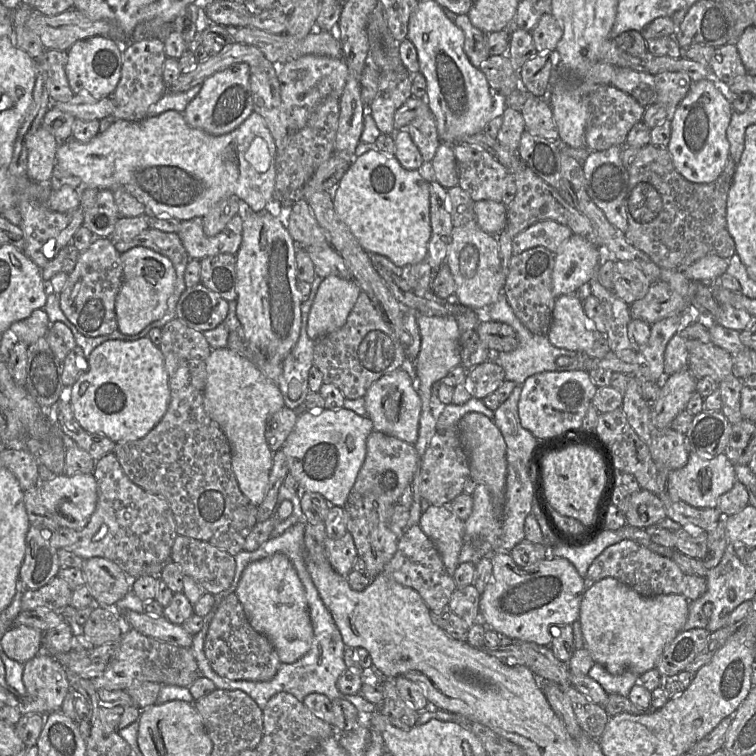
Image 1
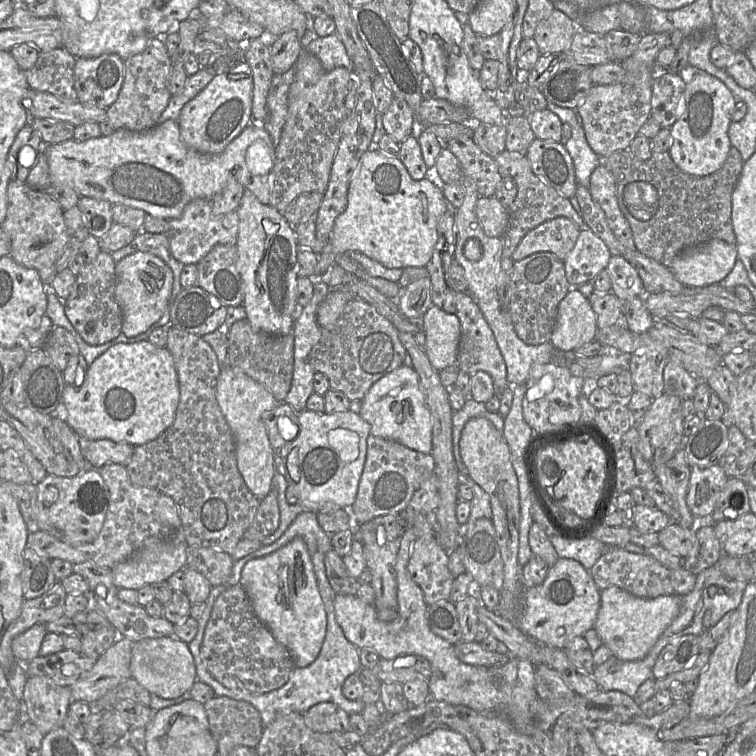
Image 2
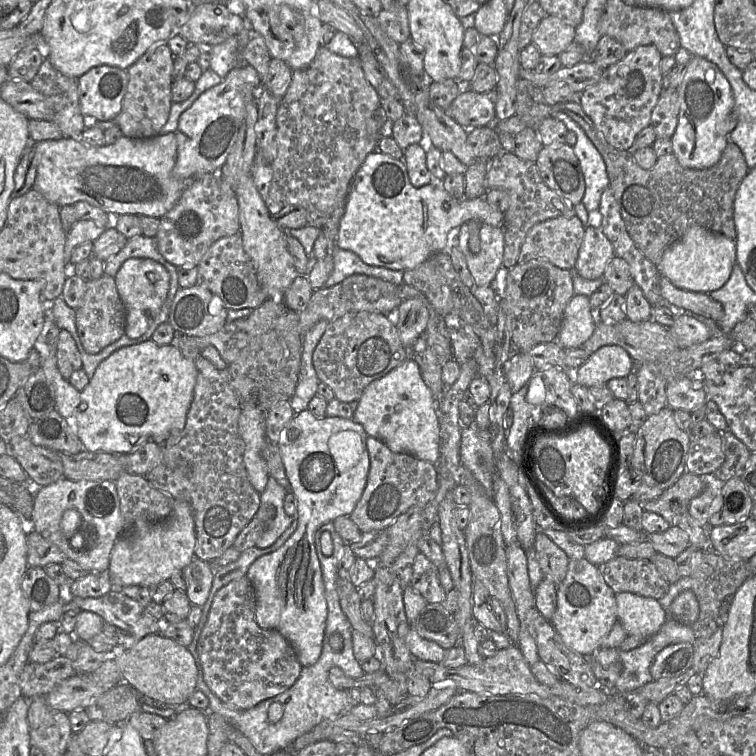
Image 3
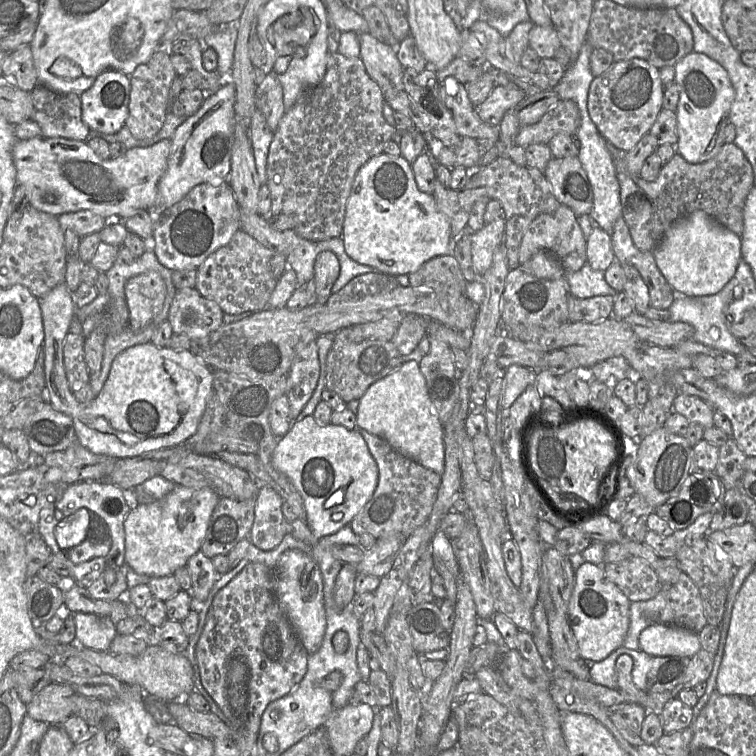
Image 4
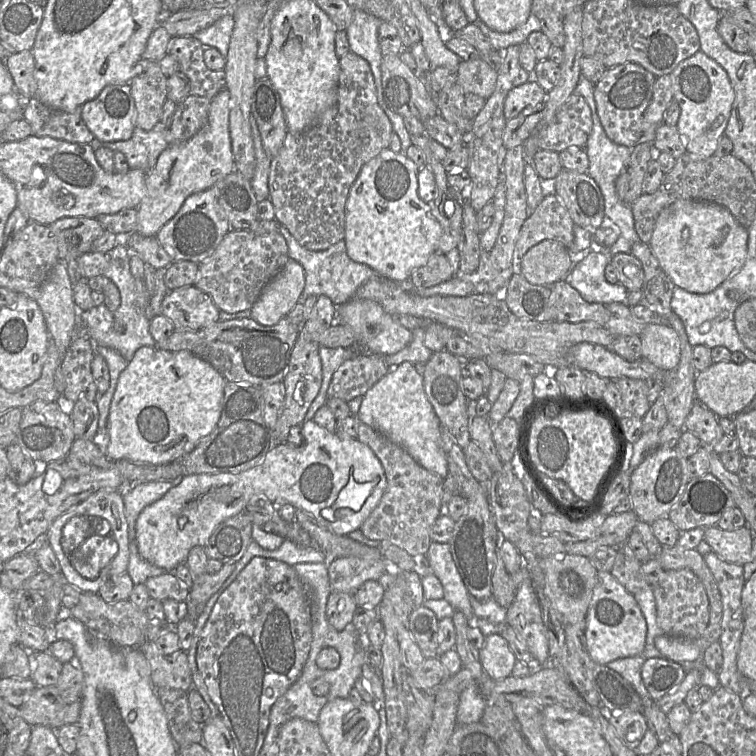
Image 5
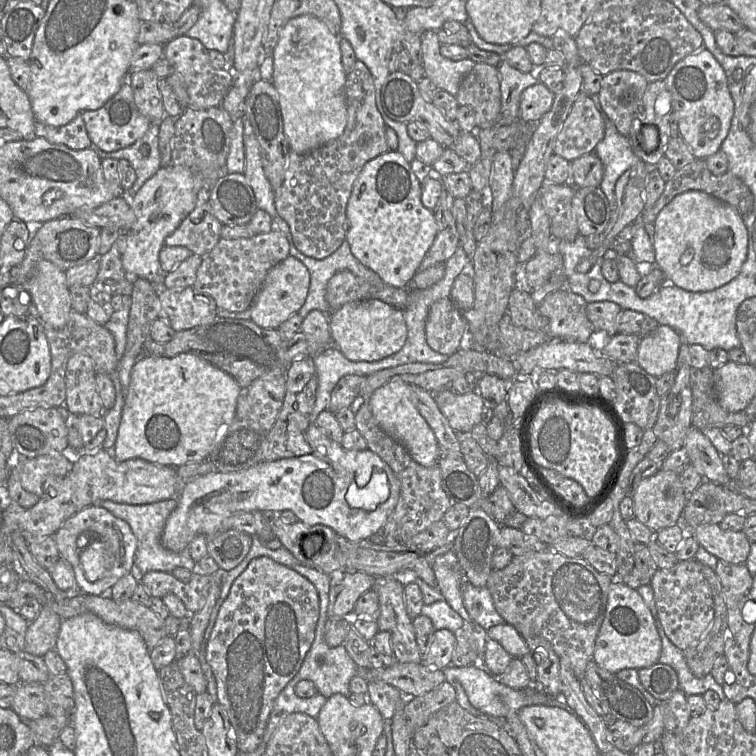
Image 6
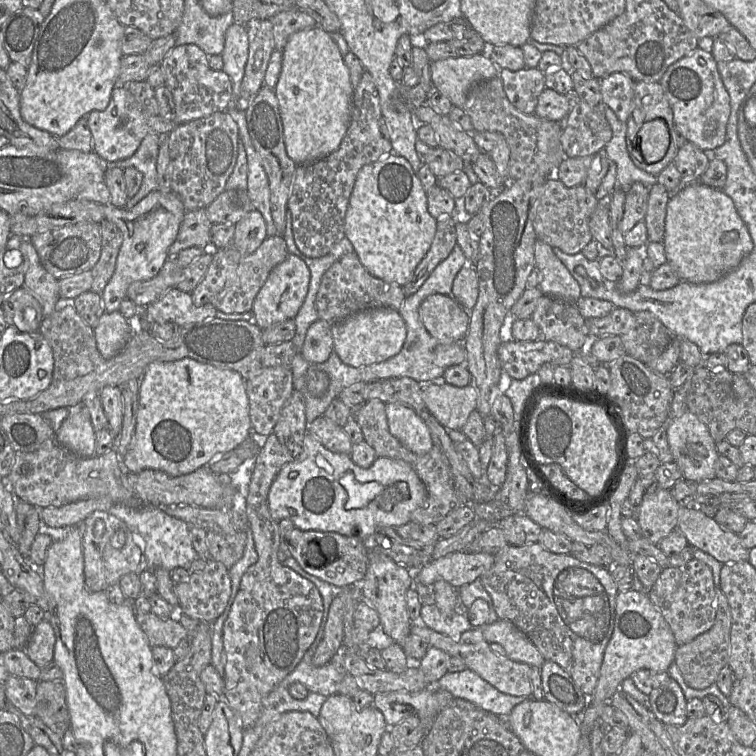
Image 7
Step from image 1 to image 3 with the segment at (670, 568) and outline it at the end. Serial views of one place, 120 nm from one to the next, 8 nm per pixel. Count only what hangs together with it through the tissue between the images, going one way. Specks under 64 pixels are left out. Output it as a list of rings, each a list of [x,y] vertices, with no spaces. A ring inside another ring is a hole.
[[[616,556],[600,564],[598,570],[615,594],[629,592],[659,600],[669,589],[667,581],[647,559]]]

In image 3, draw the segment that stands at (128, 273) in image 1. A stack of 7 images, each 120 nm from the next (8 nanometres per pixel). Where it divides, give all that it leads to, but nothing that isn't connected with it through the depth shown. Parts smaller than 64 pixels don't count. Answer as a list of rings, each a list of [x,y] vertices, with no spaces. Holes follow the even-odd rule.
[[[130,258],[122,264],[114,279],[126,310],[125,335],[137,339],[159,315],[170,288],[170,275],[163,265],[153,259]]]

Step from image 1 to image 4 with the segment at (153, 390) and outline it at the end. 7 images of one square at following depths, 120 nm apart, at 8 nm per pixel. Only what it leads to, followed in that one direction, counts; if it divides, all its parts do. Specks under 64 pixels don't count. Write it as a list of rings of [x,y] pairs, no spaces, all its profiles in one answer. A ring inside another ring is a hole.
[[[64,282],[53,288],[45,297],[38,299],[45,335],[43,343],[45,381],[50,404],[56,410],[71,417],[76,439],[80,444],[97,455],[127,458],[182,445],[197,431],[208,396],[213,390],[213,371],[203,361],[189,350],[175,351],[169,347],[158,347],[151,342],[129,347],[114,359],[101,392],[90,404],[81,403],[76,399],[68,384],[63,356],[65,338],[70,332],[76,311],[72,292]]]

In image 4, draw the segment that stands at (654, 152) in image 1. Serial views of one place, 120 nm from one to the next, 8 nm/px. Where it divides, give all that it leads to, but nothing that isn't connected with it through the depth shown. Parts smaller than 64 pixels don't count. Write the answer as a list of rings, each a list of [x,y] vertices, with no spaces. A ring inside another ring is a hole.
[[[608,141],[607,148],[620,186],[622,217],[639,250],[652,252],[672,223],[696,210],[706,212],[741,238],[745,201],[755,182],[750,162],[733,142],[725,143],[715,157],[698,164],[687,162],[676,152],[667,164],[662,165],[654,181],[631,175],[627,169],[627,152]]]

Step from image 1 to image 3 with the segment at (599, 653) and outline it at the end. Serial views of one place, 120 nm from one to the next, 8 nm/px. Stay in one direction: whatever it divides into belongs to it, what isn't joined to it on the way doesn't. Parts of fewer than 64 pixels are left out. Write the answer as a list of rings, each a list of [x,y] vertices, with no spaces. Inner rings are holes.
[[[622,592],[615,594],[615,600],[617,622],[628,636],[637,635],[649,639],[667,621],[667,613],[656,599]]]

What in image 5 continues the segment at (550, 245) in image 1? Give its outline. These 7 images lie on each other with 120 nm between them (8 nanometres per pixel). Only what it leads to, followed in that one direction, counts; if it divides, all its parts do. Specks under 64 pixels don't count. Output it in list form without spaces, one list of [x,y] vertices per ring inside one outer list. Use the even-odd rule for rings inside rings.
[[[547,193],[524,221],[513,257],[522,259],[531,247],[544,240],[553,240],[569,248],[574,240],[573,226],[564,204],[554,193]]]

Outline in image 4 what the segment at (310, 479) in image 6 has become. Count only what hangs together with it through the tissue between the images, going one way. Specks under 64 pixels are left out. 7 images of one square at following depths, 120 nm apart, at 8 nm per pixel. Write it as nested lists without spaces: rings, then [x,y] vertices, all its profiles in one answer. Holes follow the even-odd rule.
[[[312,415],[294,421],[287,434],[278,438],[273,465],[288,476],[300,493],[306,512],[305,521],[317,539],[350,525],[352,519],[372,498],[379,477],[378,465],[359,429],[349,430],[332,423],[321,425]],[[175,485],[175,487],[170,491],[168,494],[166,494],[164,497],[153,501],[149,504],[139,504],[132,510],[130,510],[128,516],[125,519],[124,522],[124,530],[125,530],[125,564],[134,570],[138,574],[144,574],[149,576],[150,578],[153,577],[163,577],[163,576],[170,576],[174,575],[175,571],[178,570],[181,567],[185,567],[189,558],[194,555],[195,553],[199,552],[201,549],[201,546],[204,542],[207,528],[209,525],[210,517],[217,506],[218,502],[220,500],[220,496],[211,490],[210,488],[191,488],[183,485]]]

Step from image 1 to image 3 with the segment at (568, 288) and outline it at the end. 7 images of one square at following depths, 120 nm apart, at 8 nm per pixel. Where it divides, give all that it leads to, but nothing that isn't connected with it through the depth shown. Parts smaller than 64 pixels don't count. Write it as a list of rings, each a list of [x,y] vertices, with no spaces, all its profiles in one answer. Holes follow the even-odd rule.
[[[588,225],[573,272],[588,280],[602,278],[613,256],[613,246],[603,231]]]

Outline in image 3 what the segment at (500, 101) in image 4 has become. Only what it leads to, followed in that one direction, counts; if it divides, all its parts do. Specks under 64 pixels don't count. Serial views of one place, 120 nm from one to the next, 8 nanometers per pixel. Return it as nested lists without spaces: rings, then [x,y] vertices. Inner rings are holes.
[[[464,89],[446,113],[466,130],[486,127],[497,121],[495,114],[496,91],[476,93]]]

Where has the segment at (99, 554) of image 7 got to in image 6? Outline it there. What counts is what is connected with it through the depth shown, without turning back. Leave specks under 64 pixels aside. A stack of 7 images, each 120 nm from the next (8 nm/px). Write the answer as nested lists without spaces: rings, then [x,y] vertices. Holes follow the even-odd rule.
[[[90,505],[68,518],[54,533],[53,539],[58,548],[60,557],[69,562],[73,567],[76,582],[81,593],[95,596],[108,595],[112,586],[124,575],[130,573],[134,566],[137,539],[129,524],[99,505]],[[84,532],[88,532],[93,536],[91,542],[96,539],[107,543],[113,557],[112,567],[105,571],[101,578],[93,582],[89,582],[86,579],[79,559],[81,550],[77,546],[77,539]]]

